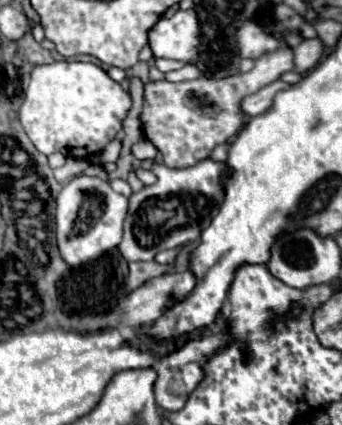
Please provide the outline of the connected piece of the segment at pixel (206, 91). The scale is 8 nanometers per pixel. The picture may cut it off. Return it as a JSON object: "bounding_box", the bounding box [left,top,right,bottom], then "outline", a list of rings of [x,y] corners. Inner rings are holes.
{"bounding_box":[140,47,294,169],"outline":[[[280,47],[256,59],[256,65],[248,73],[238,73],[226,79],[194,79],[184,83],[156,81],[144,85],[144,109],[140,115],[142,129],[148,141],[162,151],[164,163],[174,169],[192,167],[206,159],[214,145],[226,143],[234,137],[244,123],[244,113],[240,111],[240,101],[246,95],[260,91],[262,87],[280,79],[280,75],[294,69],[292,47]]]}

